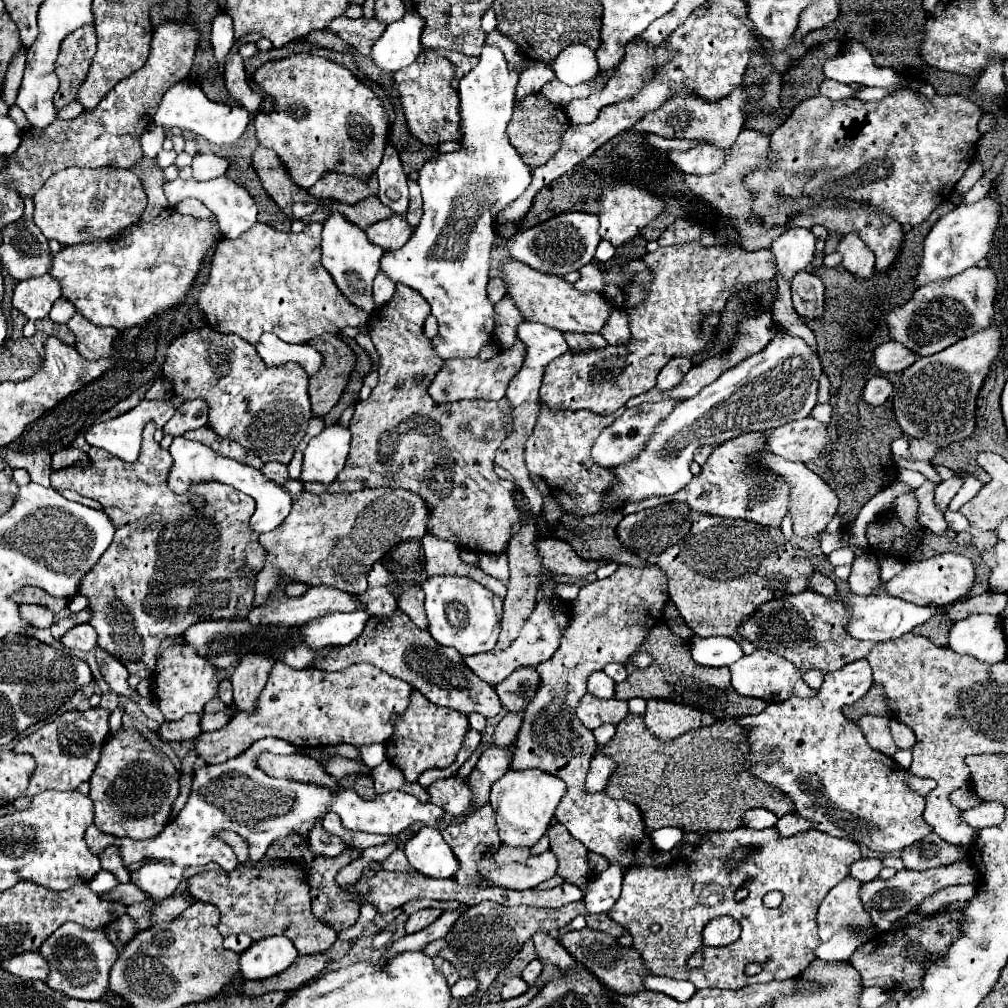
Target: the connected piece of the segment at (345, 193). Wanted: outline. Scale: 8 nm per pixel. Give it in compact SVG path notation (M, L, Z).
M327 173L307 191L317 199L331 199L331 201L355 205L357 201L377 193L377 179L371 177L369 181L359 181L357 177Z

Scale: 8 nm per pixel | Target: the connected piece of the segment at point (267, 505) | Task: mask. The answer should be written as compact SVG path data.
M183 436L173 438L169 452L174 463L170 469L167 484L175 493L185 493L185 491L189 491L191 485L201 483L201 481L219 481L219 483L231 485L237 491L243 491L243 493L251 495L257 501L257 509L255 509L255 513L251 517L251 527L257 533L267 533L267 531L275 529L289 515L291 499L283 493L283 489L277 483L269 481L261 471L257 471L257 469L253 469L249 465L237 463L233 459L219 457L209 447L205 447L205 445L201 445L197 441L187 440Z

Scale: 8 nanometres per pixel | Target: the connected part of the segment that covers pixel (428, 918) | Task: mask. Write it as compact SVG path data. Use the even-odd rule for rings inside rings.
M421 909L413 915L409 915L407 923L405 923L405 933L417 933L421 929L425 929L427 925L431 925L437 917L441 915L439 909Z

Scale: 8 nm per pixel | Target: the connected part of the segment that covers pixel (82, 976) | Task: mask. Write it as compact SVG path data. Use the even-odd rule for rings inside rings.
M65 923L61 925L53 935L49 935L37 953L49 963L49 975L45 983L69 995L71 999L85 999L85 1001L97 1001L103 993L109 989L109 971L119 955L117 947L111 945L105 931L91 931L77 923Z

